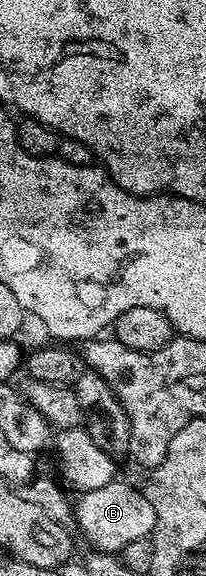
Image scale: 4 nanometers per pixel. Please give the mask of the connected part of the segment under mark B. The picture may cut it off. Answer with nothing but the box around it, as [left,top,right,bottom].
[75,480,155,555]

